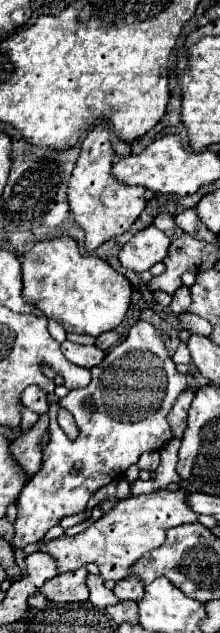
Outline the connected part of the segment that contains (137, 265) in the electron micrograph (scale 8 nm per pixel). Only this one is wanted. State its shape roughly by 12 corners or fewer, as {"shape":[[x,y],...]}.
{"shape":[[156,225],[138,231],[120,251],[126,269],[142,273],[170,247]]}

